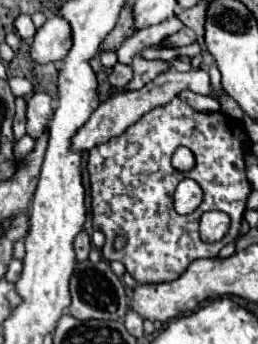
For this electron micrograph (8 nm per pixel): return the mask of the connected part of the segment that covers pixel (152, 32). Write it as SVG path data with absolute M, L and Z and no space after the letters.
M173 16L173 18L163 20L161 24L137 30L129 40L125 40L125 44L121 44L121 48L117 50L117 60L121 64L131 64L133 56L139 54L143 48L159 44L165 36L169 36L173 32L179 32L181 28L183 28L183 22L177 16Z

